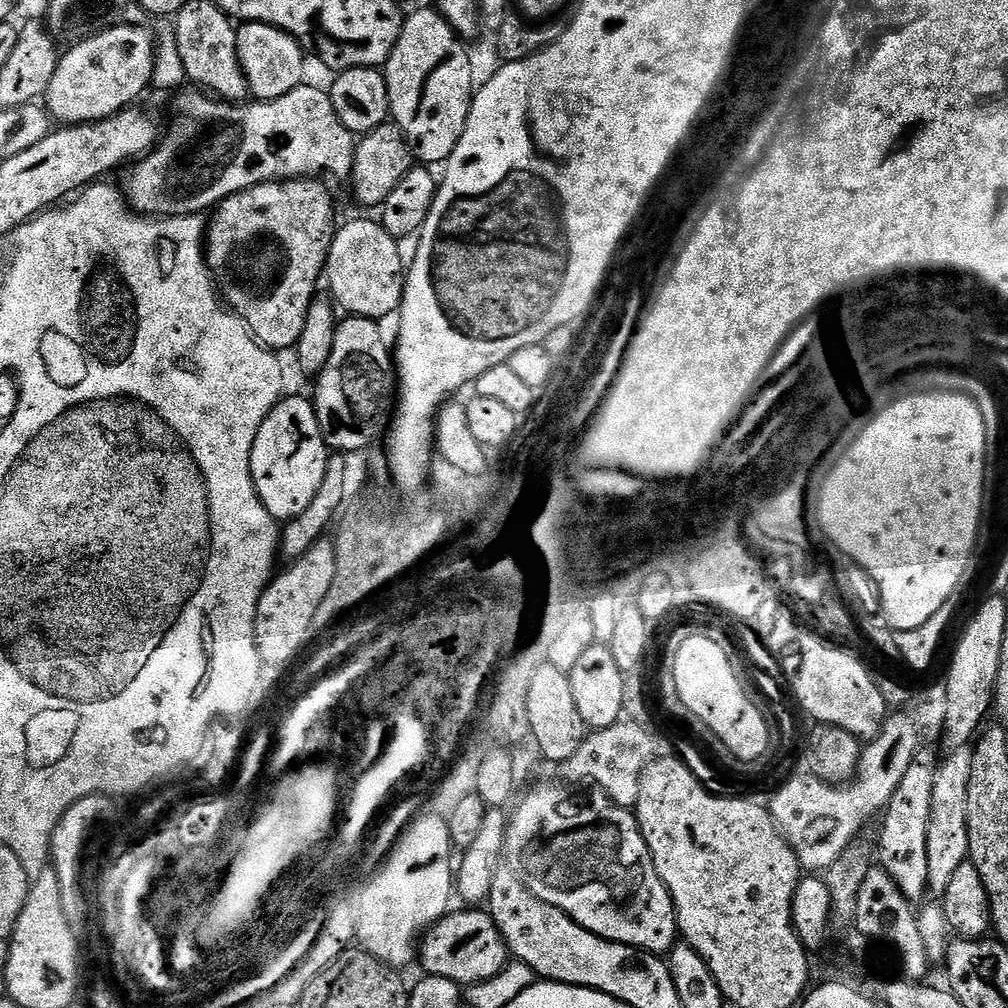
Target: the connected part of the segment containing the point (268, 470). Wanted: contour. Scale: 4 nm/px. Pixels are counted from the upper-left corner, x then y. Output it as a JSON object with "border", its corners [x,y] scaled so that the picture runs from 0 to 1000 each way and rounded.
{"border":[[[283,392],[260,419],[248,454],[250,477],[256,494],[274,517],[291,516],[310,501],[315,482],[319,482],[319,474],[323,474],[326,451],[327,446],[319,435],[313,414],[313,400],[298,393]]]}

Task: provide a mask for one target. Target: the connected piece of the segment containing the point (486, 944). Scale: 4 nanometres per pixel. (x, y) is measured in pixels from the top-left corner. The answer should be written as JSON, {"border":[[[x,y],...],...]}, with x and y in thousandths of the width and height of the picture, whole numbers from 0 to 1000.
{"border":[[[445,904],[443,909],[420,926],[415,937],[415,956],[421,959],[424,967],[446,970],[457,978],[480,976],[504,959],[504,937],[483,904],[452,904]]]}

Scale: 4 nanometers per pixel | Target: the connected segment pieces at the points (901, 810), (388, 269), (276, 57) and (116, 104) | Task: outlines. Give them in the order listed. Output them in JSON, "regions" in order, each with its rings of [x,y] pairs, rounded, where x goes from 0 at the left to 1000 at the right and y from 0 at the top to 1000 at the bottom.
{"regions":[[[[920,740],[909,743],[891,784],[878,800],[873,817],[871,857],[890,876],[891,883],[901,894],[916,894],[922,888],[923,859],[919,852],[919,826],[923,824],[923,795],[927,792],[927,772],[931,761],[929,746]]],[[[372,217],[369,218],[349,218],[346,222],[341,222],[332,227],[331,233],[325,243],[325,261],[323,263],[323,282],[329,285],[329,290],[327,289],[327,294],[330,299],[338,307],[342,306],[342,311],[348,312],[350,313],[361,313],[365,317],[375,318],[380,313],[385,313],[388,310],[394,309],[397,305],[397,297],[401,294],[401,279],[403,277],[403,267],[399,264],[398,257],[395,256],[395,244],[393,243],[394,235],[388,234],[385,229],[382,228],[380,222],[374,220]]],[[[242,22],[235,27],[236,62],[242,70],[247,92],[255,100],[275,99],[299,86],[304,53],[286,32],[270,24]]],[[[119,24],[116,28],[104,27],[103,31],[93,36],[86,36],[78,44],[70,45],[67,52],[56,61],[54,77],[42,99],[53,120],[61,124],[92,123],[95,119],[104,119],[120,111],[125,106],[134,104],[135,98],[151,83],[151,66],[155,64],[156,45],[151,44],[151,36],[143,28],[134,28],[131,24]]]]}

